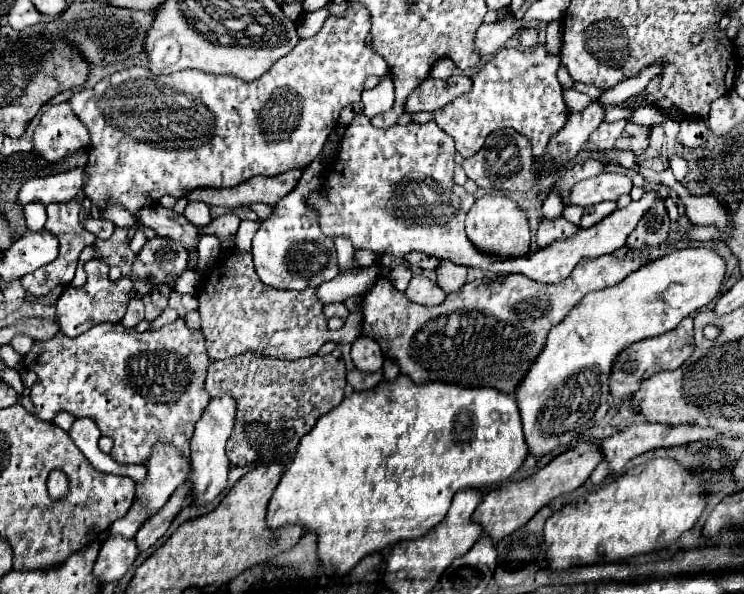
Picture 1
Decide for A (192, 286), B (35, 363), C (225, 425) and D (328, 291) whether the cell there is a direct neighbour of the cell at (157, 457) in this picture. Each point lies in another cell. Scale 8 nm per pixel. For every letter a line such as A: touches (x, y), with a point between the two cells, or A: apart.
A: apart
B: touches (171, 446)
C: touches (188, 470)
D: apart

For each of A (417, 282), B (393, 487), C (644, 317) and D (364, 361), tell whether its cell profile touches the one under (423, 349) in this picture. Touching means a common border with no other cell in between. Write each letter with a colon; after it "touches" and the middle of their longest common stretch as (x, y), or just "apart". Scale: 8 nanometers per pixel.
A: touches (423, 304)
B: touches (454, 384)
C: touches (567, 314)
D: touches (376, 343)

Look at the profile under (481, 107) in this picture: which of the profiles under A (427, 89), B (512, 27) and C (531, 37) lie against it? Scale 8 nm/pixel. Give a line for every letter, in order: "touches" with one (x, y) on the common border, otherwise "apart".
A: touches (458, 96)
B: touches (494, 54)
C: touches (529, 48)

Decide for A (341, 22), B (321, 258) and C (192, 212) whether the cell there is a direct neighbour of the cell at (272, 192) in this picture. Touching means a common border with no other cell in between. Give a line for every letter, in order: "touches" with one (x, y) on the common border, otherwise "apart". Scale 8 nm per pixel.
A: touches (243, 180)
B: touches (289, 192)
C: touches (201, 202)

